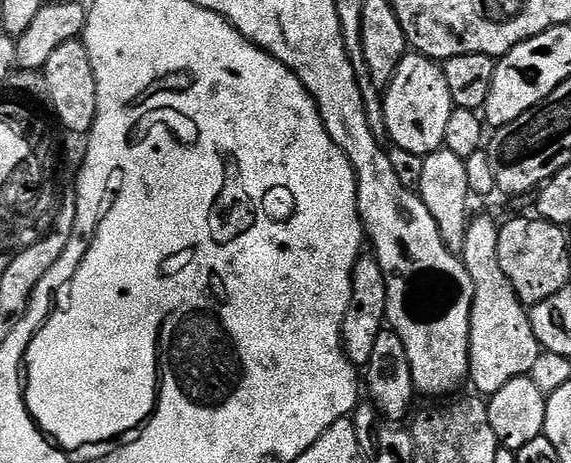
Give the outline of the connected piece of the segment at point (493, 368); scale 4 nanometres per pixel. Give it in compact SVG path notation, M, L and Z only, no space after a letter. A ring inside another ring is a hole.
M475 215L466 226L466 241L460 253L462 265L474 283L474 301L470 311L470 374L469 383L474 383L475 393L489 398L500 390L500 386L508 386L512 378L525 376L536 363L540 353L540 345L532 330L532 322L527 305L520 302L516 290L512 290L512 282L508 282L508 274L500 270L500 254L498 253L499 221L490 216Z

